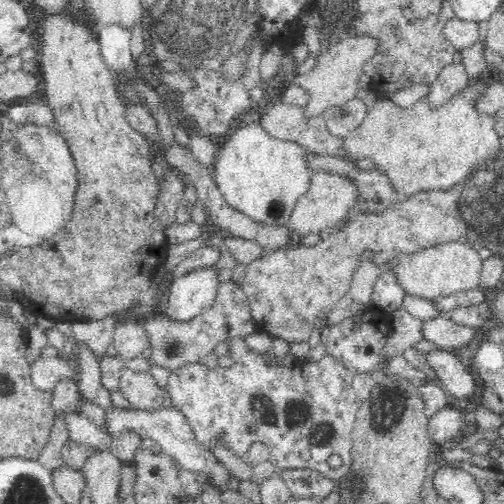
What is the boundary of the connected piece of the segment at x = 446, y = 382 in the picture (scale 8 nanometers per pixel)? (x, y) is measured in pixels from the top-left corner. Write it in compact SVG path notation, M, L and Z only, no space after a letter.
M437 347L424 353L424 360L451 396L470 398L476 394L476 381L462 363L460 352Z

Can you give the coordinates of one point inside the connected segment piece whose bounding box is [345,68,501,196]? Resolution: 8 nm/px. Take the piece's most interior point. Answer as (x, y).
(420, 147)

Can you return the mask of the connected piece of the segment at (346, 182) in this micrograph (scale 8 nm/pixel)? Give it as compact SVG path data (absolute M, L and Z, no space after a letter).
M310 168L310 190L306 196L298 200L294 208L284 208L292 210L288 224L282 224L288 228L288 231L297 233L300 237L309 234L319 234L323 229L330 227L330 233L333 233L347 219L348 210L357 205L360 190L348 176L334 174L328 170Z

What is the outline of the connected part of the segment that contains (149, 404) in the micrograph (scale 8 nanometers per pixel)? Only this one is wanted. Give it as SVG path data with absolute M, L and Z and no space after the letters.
M128 368L120 370L118 390L132 410L152 412L162 406L162 390L148 374L138 374Z

